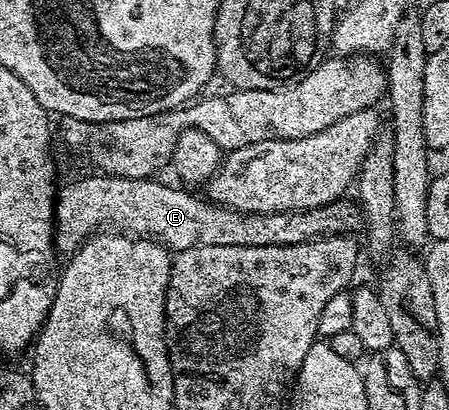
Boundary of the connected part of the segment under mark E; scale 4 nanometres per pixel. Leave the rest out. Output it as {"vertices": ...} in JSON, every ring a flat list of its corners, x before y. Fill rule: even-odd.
{"vertices":[[91,172,85,178,76,178,69,186,61,185,56,198,56,217,54,219,54,241,56,249,61,255,71,256,79,250,83,242,87,242,93,234,103,231,105,228,111,228,113,231,137,238,146,238,155,240,168,247,169,251,175,252,185,250,186,248,202,248,203,246,213,246,214,244,234,244,235,246,289,246,290,244,302,244,310,242,314,238,323,238,329,234,348,234,356,226,356,218,358,222,358,206,355,201,341,200,332,202,329,206,319,206,314,210,293,210,292,212,282,212,281,214,243,214,237,210,231,210,228,206,218,206,211,200,205,200,203,197,195,198,193,191,188,188,181,188,179,185,167,186,164,182,156,182,155,177,151,178,123,178,122,176,114,176,113,174,105,174,100,172]]}

